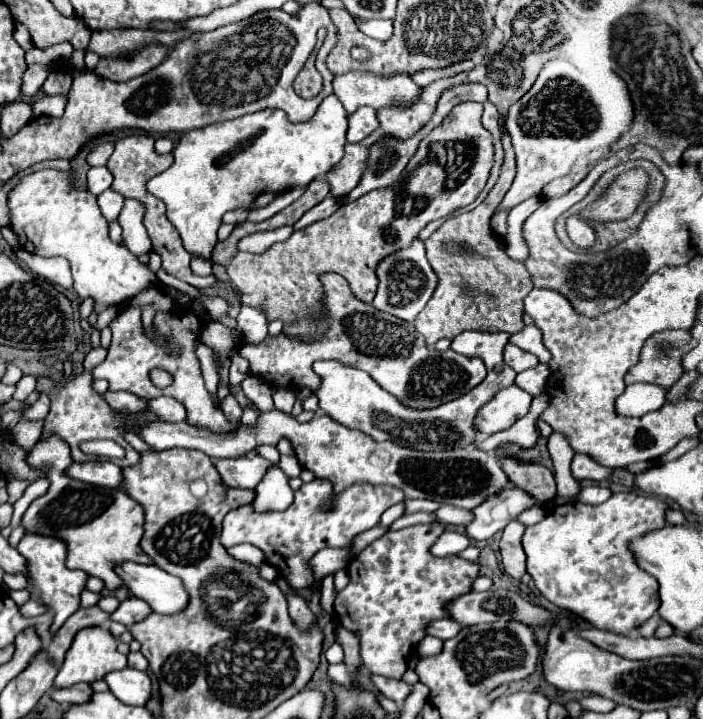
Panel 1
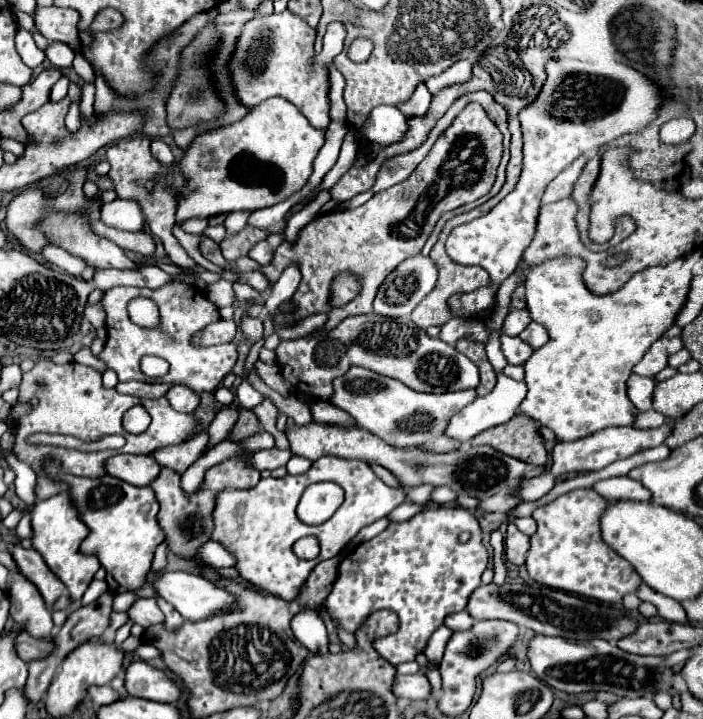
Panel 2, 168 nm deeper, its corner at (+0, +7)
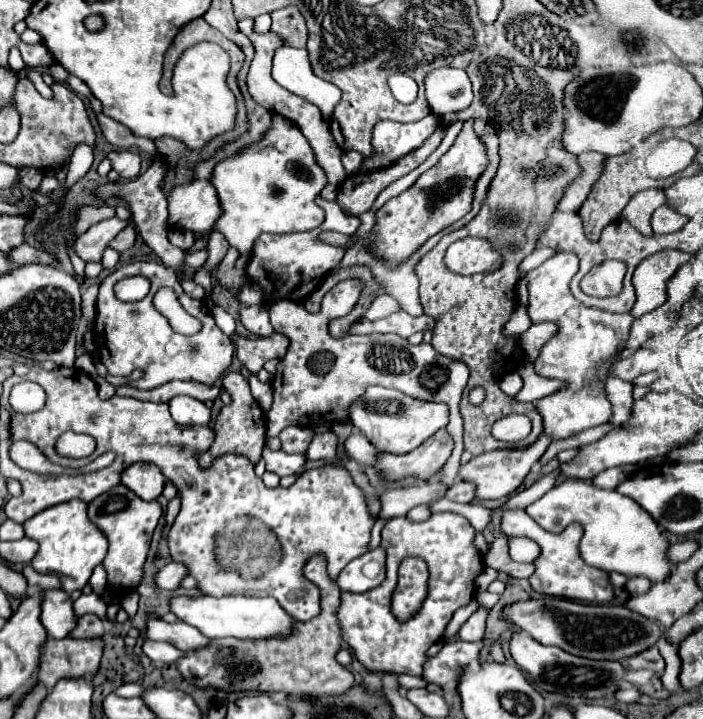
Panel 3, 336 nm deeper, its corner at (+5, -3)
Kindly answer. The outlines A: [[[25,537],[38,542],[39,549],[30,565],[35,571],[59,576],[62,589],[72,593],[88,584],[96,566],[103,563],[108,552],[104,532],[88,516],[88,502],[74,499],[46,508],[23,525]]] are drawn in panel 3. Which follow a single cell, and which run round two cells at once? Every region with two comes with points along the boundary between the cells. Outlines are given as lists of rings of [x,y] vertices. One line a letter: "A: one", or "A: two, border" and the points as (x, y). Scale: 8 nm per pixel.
A: one

